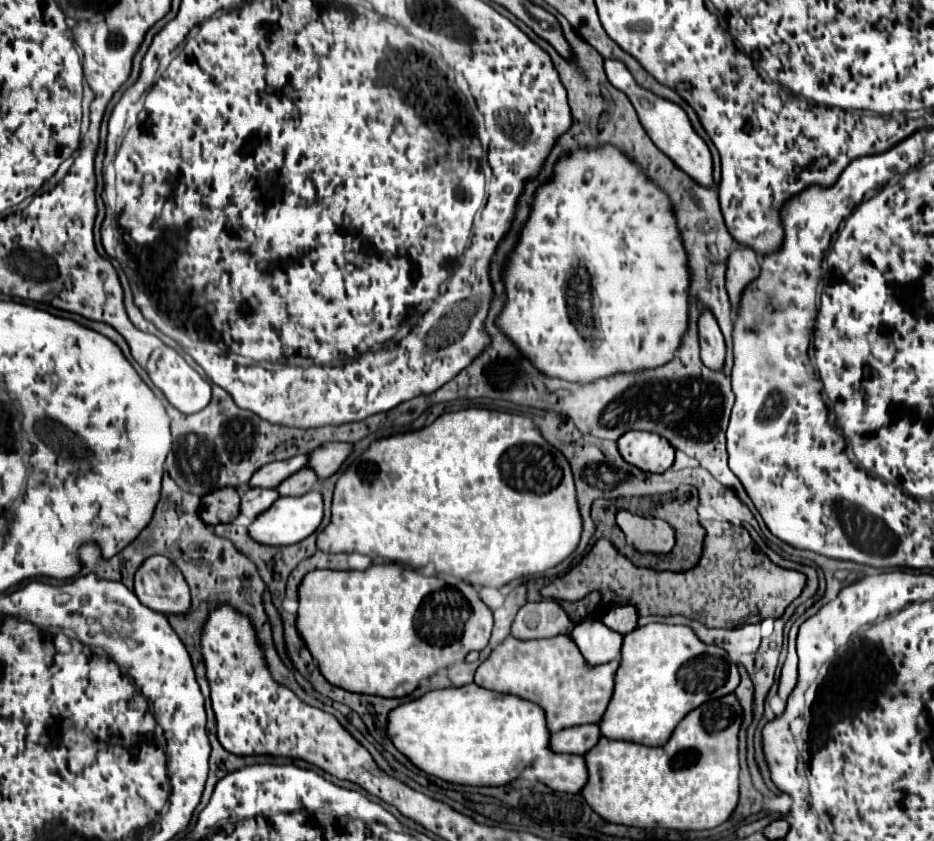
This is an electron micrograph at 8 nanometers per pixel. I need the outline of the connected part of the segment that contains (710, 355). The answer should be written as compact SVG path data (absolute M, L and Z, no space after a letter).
M701 307L699 315L699 343L701 343L701 361L711 369L721 369L725 363L725 343L721 329L711 313L711 309Z

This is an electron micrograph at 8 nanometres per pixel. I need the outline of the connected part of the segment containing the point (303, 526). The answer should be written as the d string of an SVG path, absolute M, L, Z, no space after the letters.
M309 491L305 495L299 497L279 497L269 511L261 513L261 517L257 517L251 525L249 525L249 535L255 541L261 543L269 543L269 545L293 545L299 543L303 539L307 539L319 525L323 519L323 495L321 491Z

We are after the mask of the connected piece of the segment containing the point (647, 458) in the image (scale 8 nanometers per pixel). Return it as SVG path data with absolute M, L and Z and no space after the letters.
M627 431L617 441L621 455L649 473L667 471L675 461L673 445L651 431Z

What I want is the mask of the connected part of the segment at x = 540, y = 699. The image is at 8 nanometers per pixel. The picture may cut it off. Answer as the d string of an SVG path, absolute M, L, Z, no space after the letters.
M557 635L551 639L521 641L507 637L493 649L487 661L483 661L475 673L475 683L501 693L511 693L541 705L547 713L549 731L561 731L575 725L597 723L603 719L615 687L615 671L621 659L585 669L581 653L569 635Z

